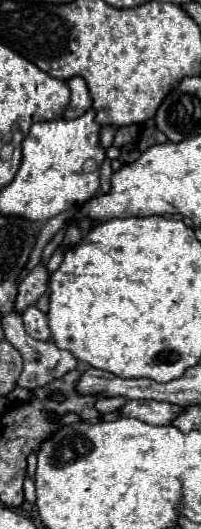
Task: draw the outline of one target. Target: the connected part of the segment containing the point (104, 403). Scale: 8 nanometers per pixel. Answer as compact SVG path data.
M102 397L102 399L96 401L94 407L96 407L100 413L112 413L112 411L116 411L118 407L122 407L124 403L126 403L124 397Z

